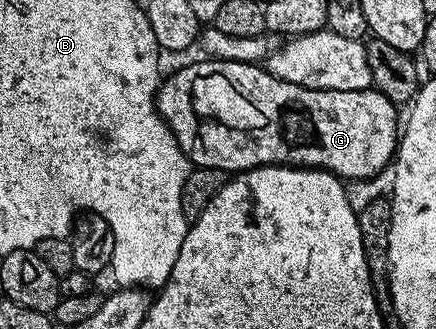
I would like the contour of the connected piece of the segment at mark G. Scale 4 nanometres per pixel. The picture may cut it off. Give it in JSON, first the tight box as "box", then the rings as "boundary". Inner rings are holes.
{"box":[157,60,399,180],"boundary":[[[204,60],[205,62],[193,62],[182,70],[177,70],[169,79],[162,81],[157,87],[157,113],[161,115],[169,126],[169,130],[175,136],[182,152],[190,160],[194,167],[206,166],[226,172],[240,172],[253,170],[257,166],[295,166],[298,168],[312,168],[315,170],[328,170],[342,180],[355,178],[370,178],[379,171],[386,169],[394,161],[399,141],[399,118],[397,122],[398,107],[387,96],[383,96],[376,88],[360,90],[359,92],[335,92],[334,90],[308,90],[306,86],[291,84],[279,80],[268,74],[260,65],[251,62],[235,62],[222,64],[216,60]]]}

